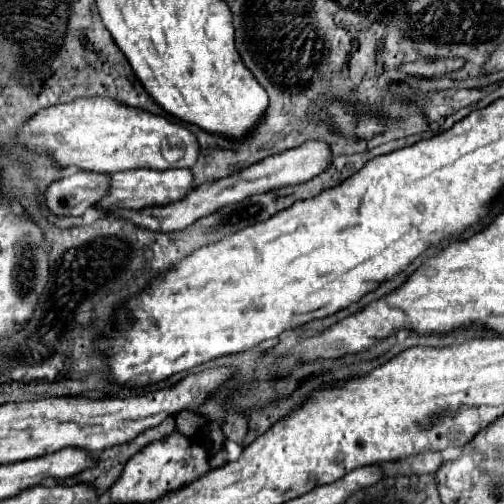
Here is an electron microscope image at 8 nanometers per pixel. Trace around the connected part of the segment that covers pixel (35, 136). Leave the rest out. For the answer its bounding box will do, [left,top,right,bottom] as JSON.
[19,97,199,173]

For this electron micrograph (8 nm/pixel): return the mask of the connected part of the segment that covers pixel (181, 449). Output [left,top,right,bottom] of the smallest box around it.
[111,431,209,503]

